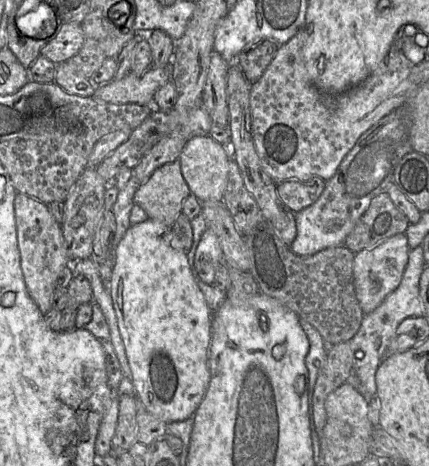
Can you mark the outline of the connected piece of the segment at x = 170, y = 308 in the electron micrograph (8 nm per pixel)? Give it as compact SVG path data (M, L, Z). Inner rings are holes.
M148 218L131 225L115 248L115 261L108 291L131 371L134 395L147 411L165 423L194 416L210 382L210 343L213 311L195 282L187 253L176 247L170 226Z

